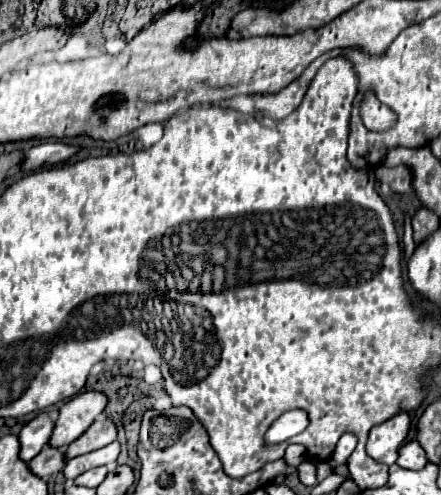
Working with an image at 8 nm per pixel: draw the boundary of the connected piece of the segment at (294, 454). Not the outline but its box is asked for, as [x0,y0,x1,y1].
[284,444,306,466]

